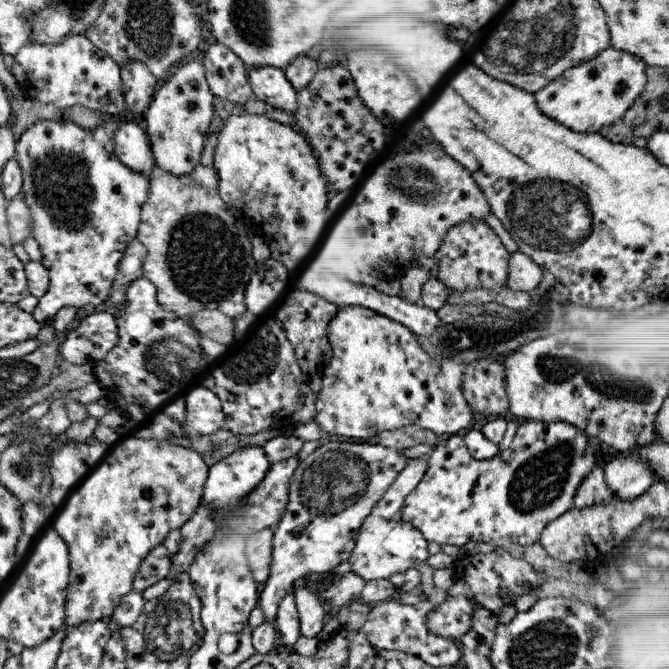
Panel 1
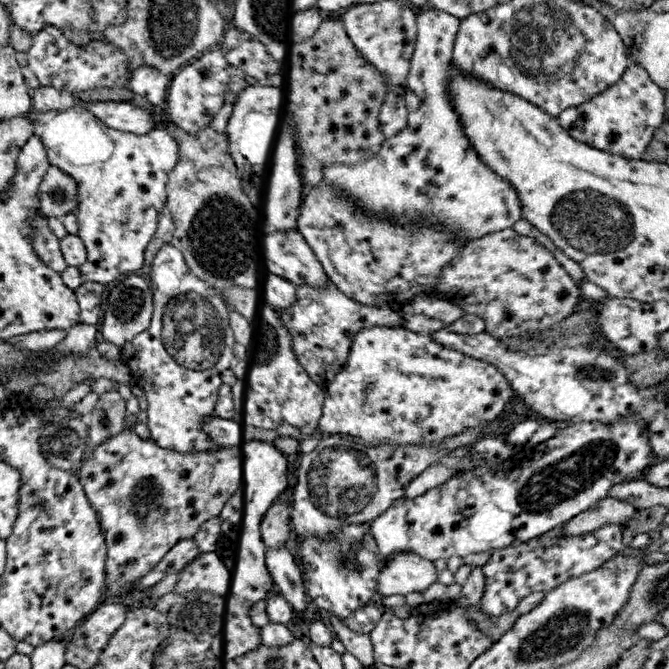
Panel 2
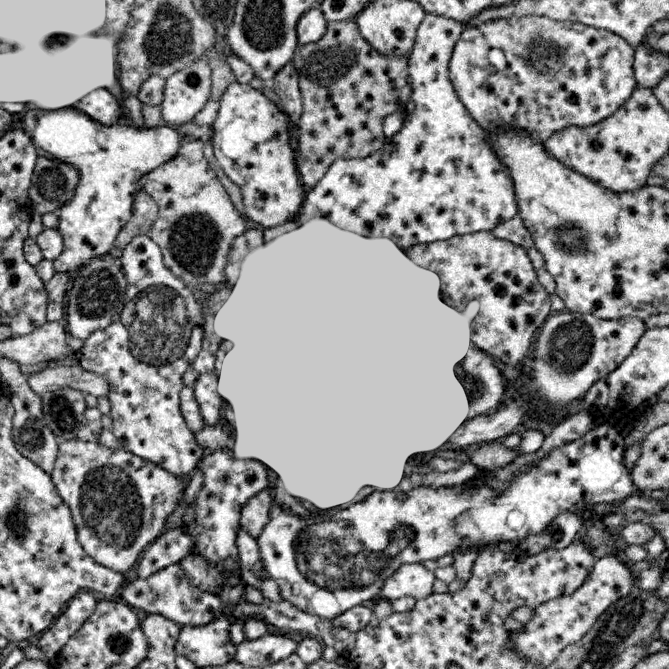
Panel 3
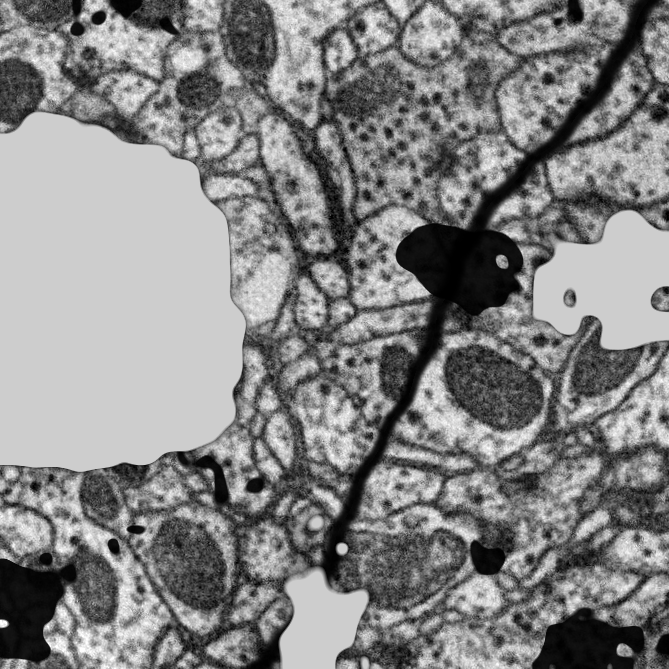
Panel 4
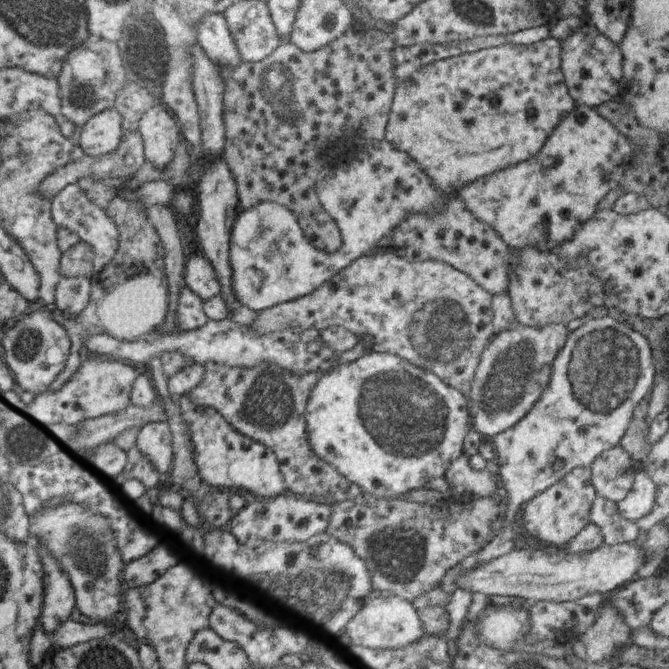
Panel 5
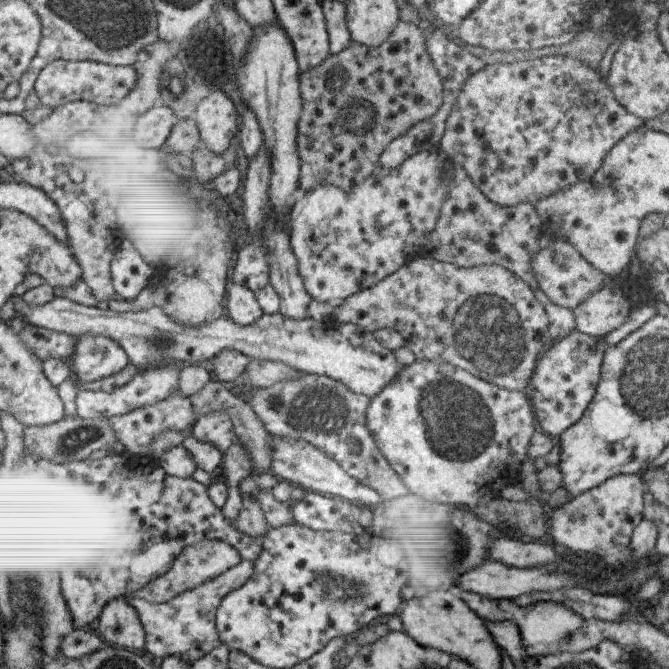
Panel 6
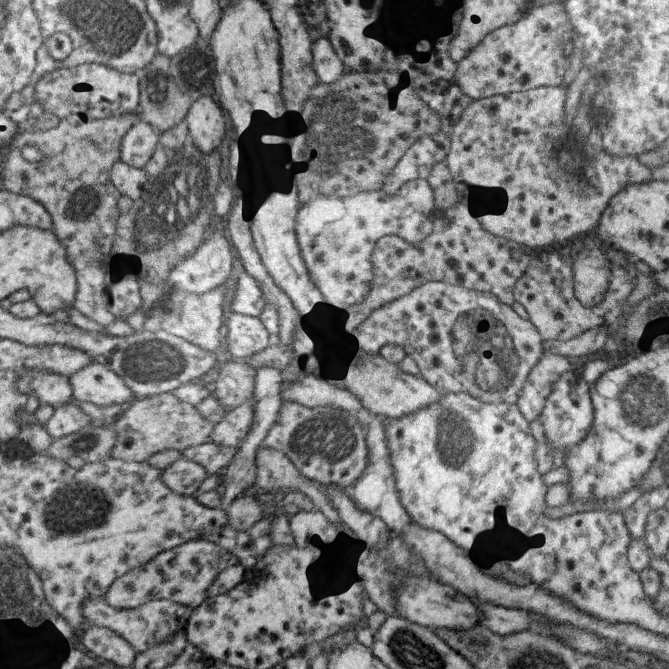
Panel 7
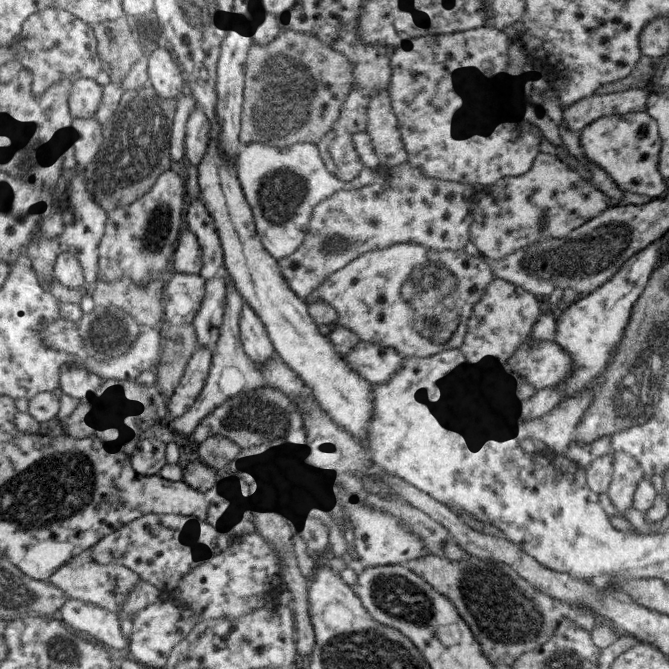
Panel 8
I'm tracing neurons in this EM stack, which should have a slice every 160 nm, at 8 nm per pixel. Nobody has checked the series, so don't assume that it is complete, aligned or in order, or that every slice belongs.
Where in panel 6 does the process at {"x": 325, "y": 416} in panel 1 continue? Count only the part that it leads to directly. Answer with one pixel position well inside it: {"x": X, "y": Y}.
{"x": 454, "y": 440}

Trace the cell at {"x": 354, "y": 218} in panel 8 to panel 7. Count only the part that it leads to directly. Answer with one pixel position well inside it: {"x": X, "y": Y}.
{"x": 462, "y": 253}

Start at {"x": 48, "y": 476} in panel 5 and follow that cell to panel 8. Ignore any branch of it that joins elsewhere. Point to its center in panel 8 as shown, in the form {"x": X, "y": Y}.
{"x": 43, "y": 501}

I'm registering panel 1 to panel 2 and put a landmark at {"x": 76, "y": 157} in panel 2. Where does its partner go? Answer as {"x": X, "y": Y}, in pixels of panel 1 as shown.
{"x": 47, "y": 183}

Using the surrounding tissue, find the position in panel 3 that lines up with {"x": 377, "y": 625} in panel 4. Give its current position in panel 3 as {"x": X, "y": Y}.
{"x": 320, "y": 609}

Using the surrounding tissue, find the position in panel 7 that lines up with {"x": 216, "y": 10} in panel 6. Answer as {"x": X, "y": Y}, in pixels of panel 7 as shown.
{"x": 203, "y": 18}

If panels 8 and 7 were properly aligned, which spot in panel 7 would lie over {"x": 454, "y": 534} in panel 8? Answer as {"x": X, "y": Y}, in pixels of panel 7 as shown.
{"x": 476, "y": 595}

